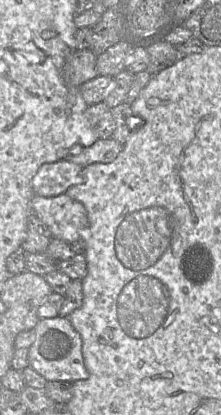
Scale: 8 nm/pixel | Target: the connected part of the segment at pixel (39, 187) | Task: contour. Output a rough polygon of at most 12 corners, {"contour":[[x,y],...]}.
{"contour":[[67,159],[43,164],[34,195],[55,197],[82,183],[83,167]]}

